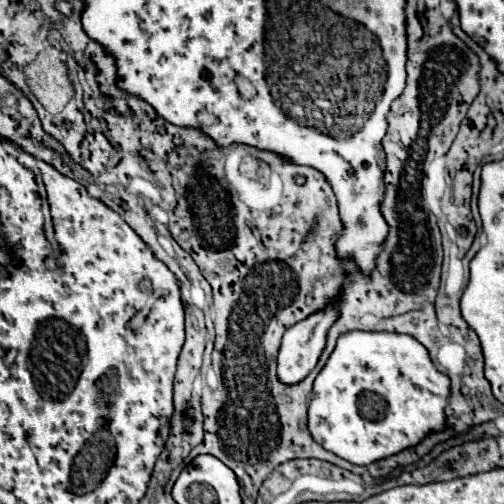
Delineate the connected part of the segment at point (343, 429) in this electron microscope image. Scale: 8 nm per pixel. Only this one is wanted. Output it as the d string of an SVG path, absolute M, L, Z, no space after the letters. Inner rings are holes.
M351 330L339 336L333 354L313 382L313 398L309 402L309 432L325 450L353 464L367 466L411 448L419 444L427 432L437 432L443 428L447 392L449 378L433 366L425 346L413 336Z

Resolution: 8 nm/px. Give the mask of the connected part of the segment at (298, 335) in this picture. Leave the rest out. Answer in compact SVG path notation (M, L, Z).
M335 306L325 308L317 314L311 314L307 320L291 326L281 342L281 350L279 350L279 360L277 360L277 378L281 384L293 386L299 384L315 366L317 360L325 348L325 338L327 338L327 328L335 322Z

